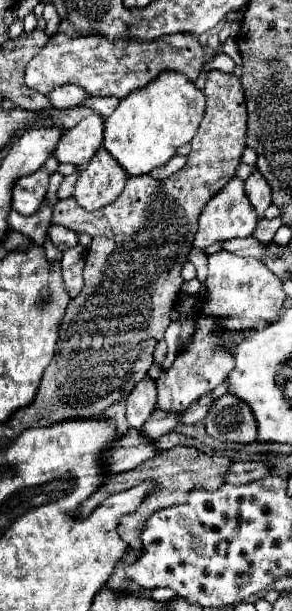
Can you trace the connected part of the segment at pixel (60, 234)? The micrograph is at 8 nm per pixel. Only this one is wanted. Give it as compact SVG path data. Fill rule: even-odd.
M51 225L49 227L49 237L51 237L53 245L59 251L65 251L65 249L77 245L77 233L71 231L71 229L67 229L67 227L61 227L61 225Z

